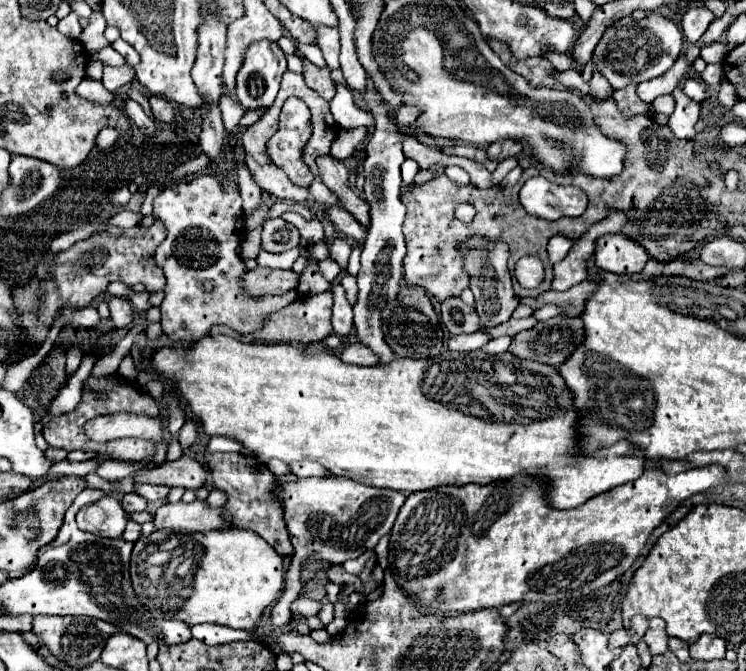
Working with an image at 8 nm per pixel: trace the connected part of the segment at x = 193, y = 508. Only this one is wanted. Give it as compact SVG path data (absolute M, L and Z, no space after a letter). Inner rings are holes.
M194 500L190 504L184 502L164 504L156 510L152 522L154 528L186 530L186 532L206 532L206 530L230 526L222 522L222 510L208 508L204 500Z

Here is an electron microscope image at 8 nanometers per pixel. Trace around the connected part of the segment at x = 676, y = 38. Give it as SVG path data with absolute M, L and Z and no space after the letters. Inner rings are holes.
M656 12L648 14L644 20L634 20L632 16L626 16L614 22L614 26L604 32L594 50L594 58L598 62L600 72L608 78L610 86L618 90L630 82L638 84L664 74L678 60L682 52L682 42L684 38L680 28L672 20Z

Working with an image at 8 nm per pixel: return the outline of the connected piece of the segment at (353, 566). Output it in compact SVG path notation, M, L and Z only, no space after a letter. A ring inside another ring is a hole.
M366 550L366 552L364 552L362 556L358 556L356 560L346 560L346 562L344 562L346 572L350 572L350 574L354 574L354 576L362 574L362 570L366 568L366 562L368 562L372 556L374 556L374 550Z

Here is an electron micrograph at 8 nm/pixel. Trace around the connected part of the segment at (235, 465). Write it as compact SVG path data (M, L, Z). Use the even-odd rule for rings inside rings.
M216 452L204 454L206 466L210 466L214 476L214 488L228 494L228 522L238 528L248 528L260 534L278 554L292 556L292 544L286 532L286 524L282 520L282 508L280 502L270 496L270 490L276 486L274 474L268 470L264 462L258 462L254 456L242 456L242 454L228 454L228 452Z

